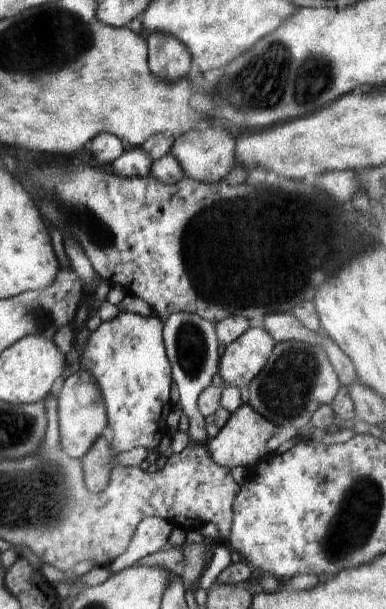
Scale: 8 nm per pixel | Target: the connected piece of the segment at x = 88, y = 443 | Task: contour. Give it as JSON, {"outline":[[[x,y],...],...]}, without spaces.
{"outline":[[[81,369],[74,374],[71,372],[58,396],[59,436],[61,436],[63,452],[67,452],[71,458],[82,459],[93,446],[95,439],[99,438],[101,432],[108,425],[107,408],[105,408],[99,386],[89,372]]]}

